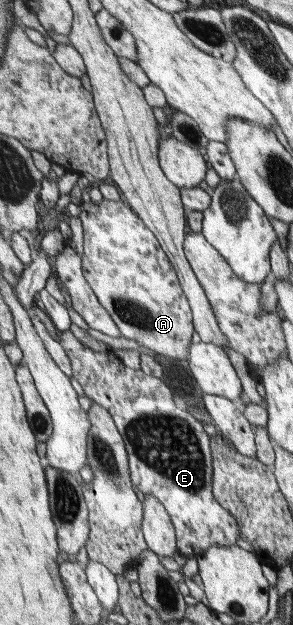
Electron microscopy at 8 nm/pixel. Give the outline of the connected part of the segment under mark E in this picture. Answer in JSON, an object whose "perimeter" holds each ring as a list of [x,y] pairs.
{"perimeter":[[[69,330],[61,332],[60,336],[62,337],[60,342],[71,361],[73,371],[70,371],[70,376],[80,393],[90,398],[92,403],[102,405],[110,411],[118,425],[127,449],[127,457],[130,459],[130,473],[134,487],[141,495],[152,494],[157,497],[170,514],[176,528],[179,553],[182,556],[197,557],[215,546],[237,545],[239,538],[243,538],[242,528],[213,493],[212,437],[207,435],[203,423],[175,405],[173,397],[175,391],[163,379],[147,375],[142,369],[127,367],[115,351],[107,349],[99,352],[87,348]]]}

